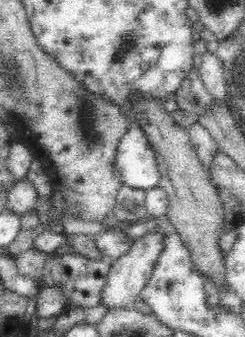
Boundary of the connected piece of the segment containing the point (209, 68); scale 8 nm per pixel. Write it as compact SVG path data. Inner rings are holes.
M204 52L197 58L197 70L204 87L214 100L226 100L227 89L224 82L222 62L215 53Z

